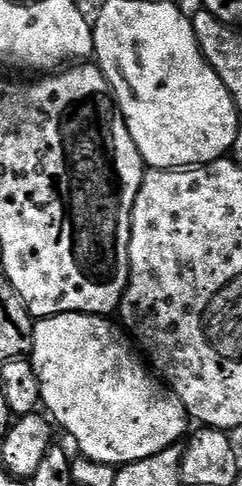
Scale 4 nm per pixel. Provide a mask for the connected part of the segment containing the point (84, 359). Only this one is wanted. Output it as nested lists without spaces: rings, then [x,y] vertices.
[[[62,314],[36,320],[30,359],[38,374],[40,399],[43,407],[48,407],[47,415],[72,435],[73,442],[80,447],[79,455],[94,462],[123,466],[177,447],[189,431],[190,417],[167,384],[153,375],[133,341],[112,322],[86,314]]]

